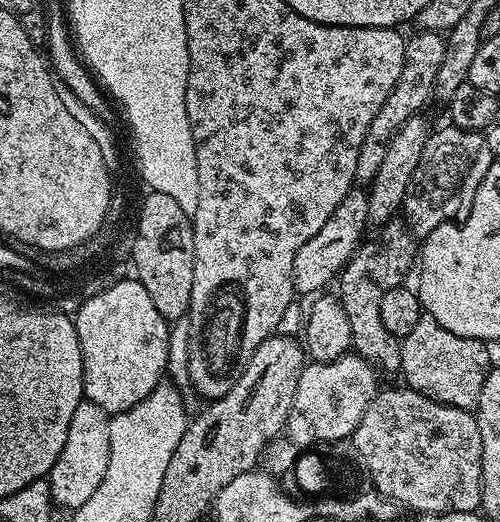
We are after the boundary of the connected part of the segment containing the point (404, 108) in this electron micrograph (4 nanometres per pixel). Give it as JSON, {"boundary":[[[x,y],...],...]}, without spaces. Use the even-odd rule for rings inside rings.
{"boundary":[[[423,31],[413,32],[413,37],[410,36],[405,40],[404,43],[404,62],[402,63],[402,75],[398,75],[398,83],[394,83],[394,91],[390,91],[390,95],[386,95],[386,103],[382,103],[382,107],[378,107],[378,115],[374,115],[374,120],[370,123],[370,127],[366,127],[366,139],[362,139],[362,147],[358,147],[358,167],[356,168],[355,184],[360,187],[367,187],[372,184],[374,175],[378,175],[378,170],[381,167],[382,159],[386,156],[386,150],[390,147],[390,139],[394,139],[394,135],[402,127],[402,123],[406,123],[406,119],[417,116],[421,112],[420,109],[429,100],[433,100],[436,92],[436,80],[438,79],[438,67],[442,67],[442,58],[446,55],[446,37],[442,33],[425,33]]]}

